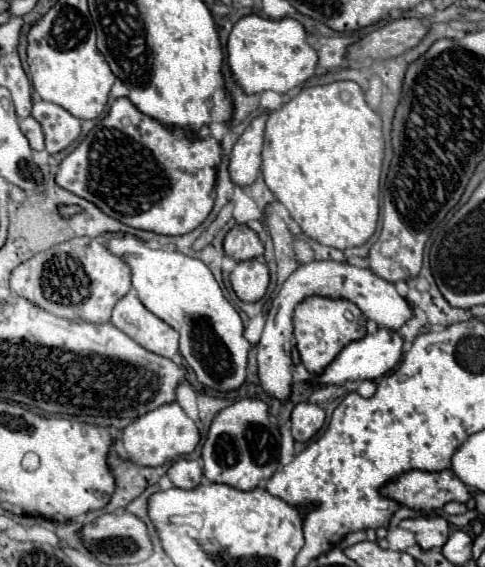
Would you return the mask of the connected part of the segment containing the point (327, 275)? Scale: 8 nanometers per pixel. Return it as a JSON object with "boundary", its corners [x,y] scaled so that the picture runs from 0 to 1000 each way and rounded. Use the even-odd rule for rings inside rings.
{"boundary":[[[643,460],[643,464],[619,467],[614,478],[606,478],[606,485],[598,485],[598,492],[590,492],[577,517],[565,524],[561,541],[553,549],[553,566],[548,566],[540,598],[528,608],[536,679],[540,679],[544,693],[573,711],[590,711],[602,693],[602,612],[606,612],[602,549],[623,527],[631,527],[639,520],[726,531],[759,563],[767,563],[784,577],[796,577],[808,584],[825,580],[849,559],[849,545],[845,545],[841,531],[821,520],[812,499],[784,492],[763,474],[742,474],[742,471],[730,471],[718,464],[697,464],[697,460]]]}

